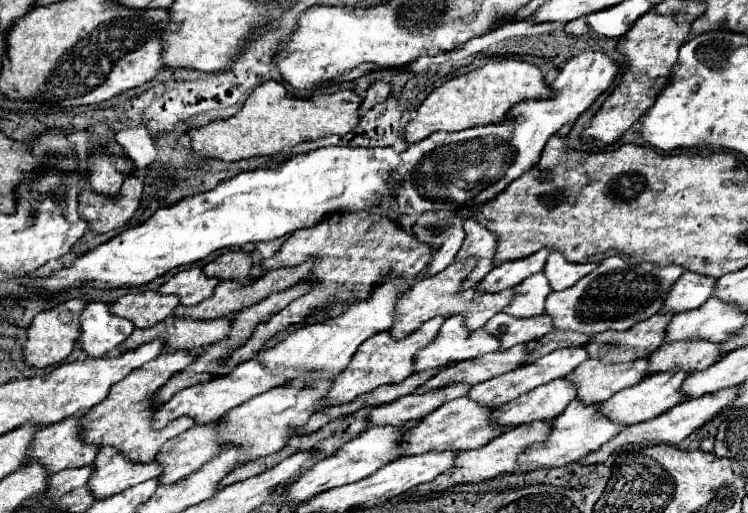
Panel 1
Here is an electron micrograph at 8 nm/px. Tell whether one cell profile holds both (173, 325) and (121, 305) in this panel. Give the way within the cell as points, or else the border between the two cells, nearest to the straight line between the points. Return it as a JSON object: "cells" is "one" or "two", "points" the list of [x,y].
{"cells":"two","points":[[135,328],[151,328],[152,326],[154,326],[154,324],[157,324],[158,322],[161,322],[164,318],[168,318],[168,316],[174,314]]}

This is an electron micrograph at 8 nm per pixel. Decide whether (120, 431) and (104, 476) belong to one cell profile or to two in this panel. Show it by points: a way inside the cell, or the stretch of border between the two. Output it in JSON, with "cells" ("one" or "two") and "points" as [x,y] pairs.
{"cells":"two","points":[[100,447],[104,447],[107,445],[118,447],[128,458],[134,459],[136,462],[146,463],[151,462],[153,459],[155,459]]}

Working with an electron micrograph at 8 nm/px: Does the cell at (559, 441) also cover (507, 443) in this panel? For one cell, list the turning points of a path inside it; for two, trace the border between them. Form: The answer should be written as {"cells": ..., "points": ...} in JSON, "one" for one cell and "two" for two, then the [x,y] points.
{"cells":"two","points":[[521,471],[521,455],[525,455],[530,446],[545,445],[546,440],[553,433],[554,419]]}

